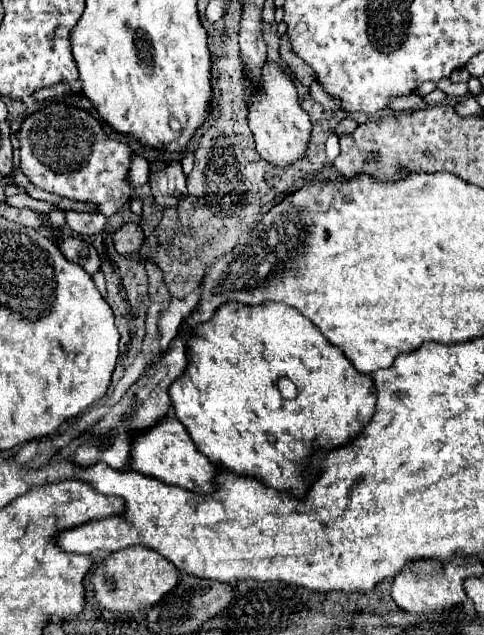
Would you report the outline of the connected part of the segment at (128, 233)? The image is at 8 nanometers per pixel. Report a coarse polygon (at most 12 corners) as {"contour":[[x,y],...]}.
{"contour":[[126,223],[114,233],[122,255],[138,253],[144,241],[140,225]]}

